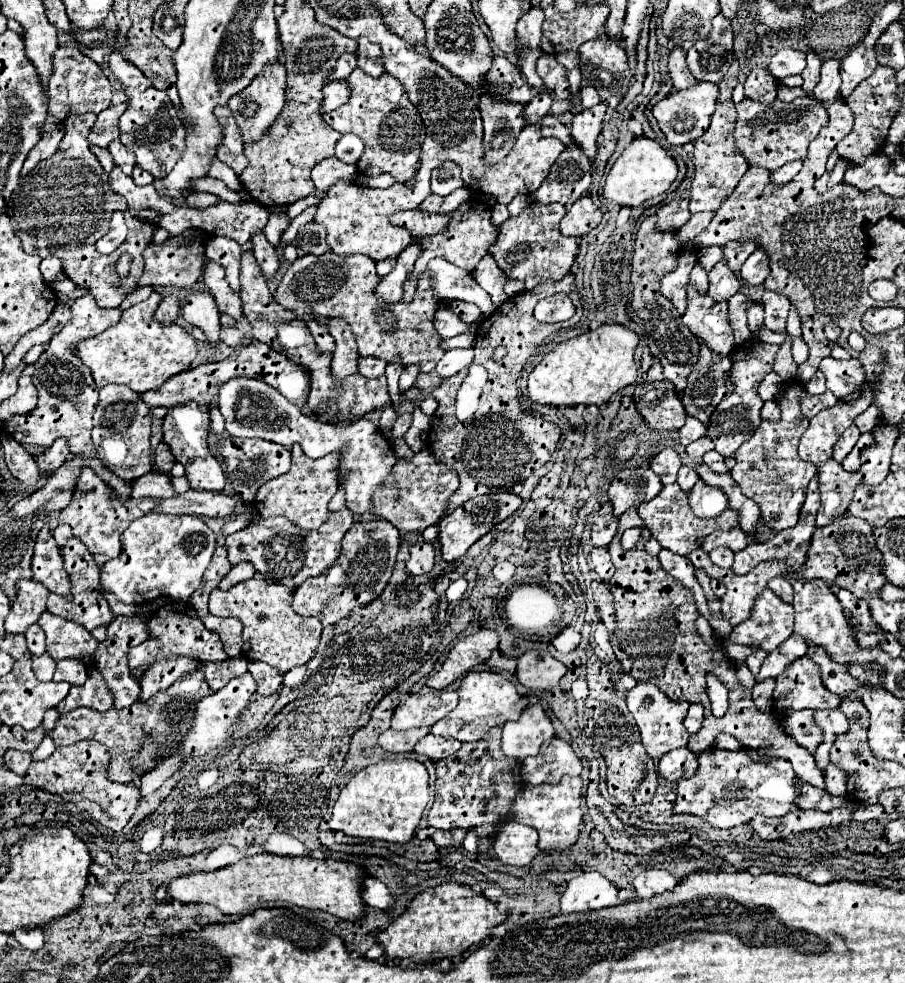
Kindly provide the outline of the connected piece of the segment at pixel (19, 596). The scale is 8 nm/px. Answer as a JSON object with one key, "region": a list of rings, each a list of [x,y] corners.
{"region":[[[20,580],[16,584],[18,584],[16,598],[6,618],[8,634],[24,634],[28,626],[32,626],[38,620],[38,616],[44,612],[46,596],[48,596],[48,588],[40,582]]]}

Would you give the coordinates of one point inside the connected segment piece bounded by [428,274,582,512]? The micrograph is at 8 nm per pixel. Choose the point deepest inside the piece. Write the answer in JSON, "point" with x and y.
{"point":[502,445]}

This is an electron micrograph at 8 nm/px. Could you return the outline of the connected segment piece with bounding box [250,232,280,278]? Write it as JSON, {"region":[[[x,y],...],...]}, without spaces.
{"region":[[[256,232],[250,240],[252,240],[252,254],[256,256],[256,260],[258,260],[260,268],[262,268],[262,272],[264,272],[264,276],[272,278],[276,274],[278,266],[280,266],[280,262],[278,262],[278,250],[266,240],[264,232]]]}

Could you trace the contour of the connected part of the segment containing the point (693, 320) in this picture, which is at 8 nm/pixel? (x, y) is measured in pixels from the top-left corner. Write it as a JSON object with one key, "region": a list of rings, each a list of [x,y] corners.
{"region":[[[688,286],[688,308],[682,316],[682,322],[712,350],[728,354],[734,348],[726,302],[716,302],[708,294],[702,296]]]}

